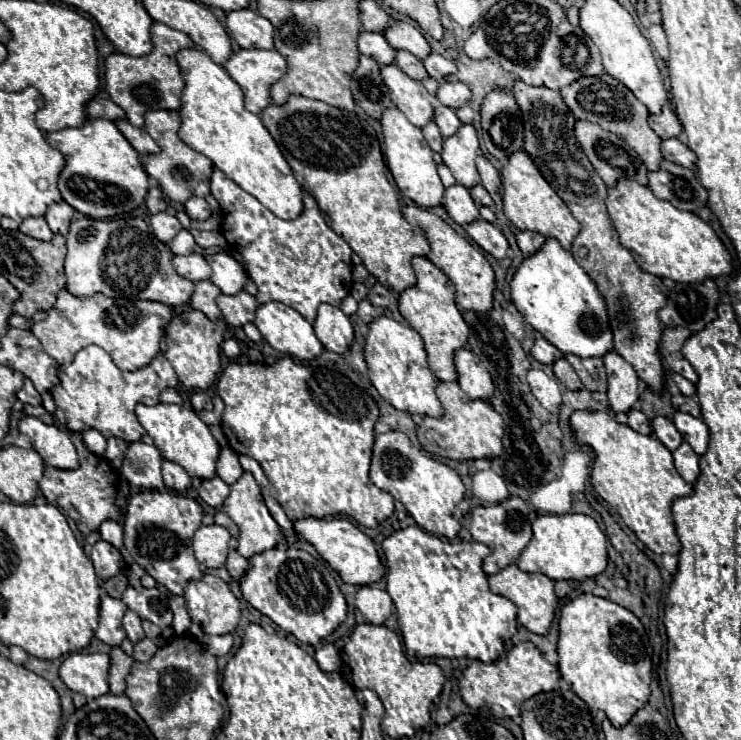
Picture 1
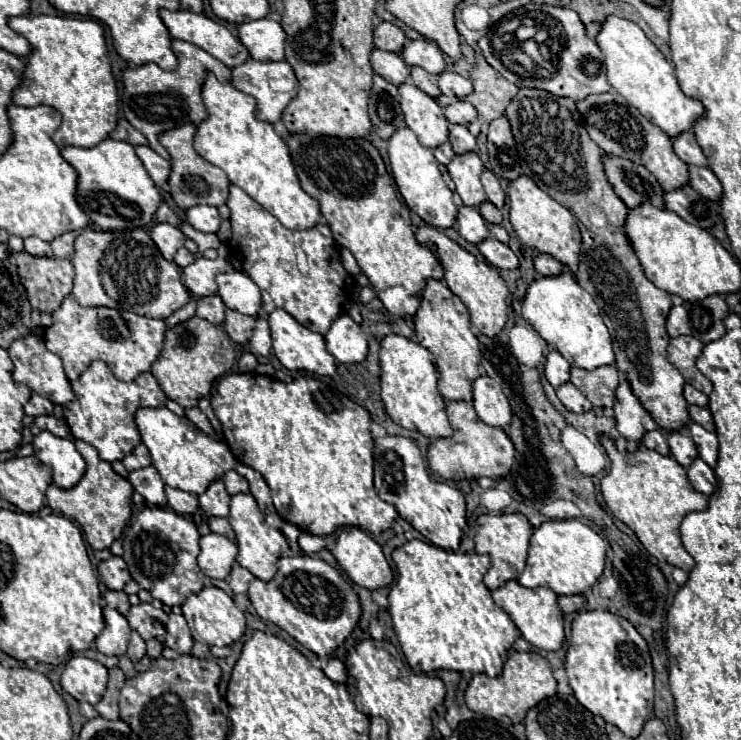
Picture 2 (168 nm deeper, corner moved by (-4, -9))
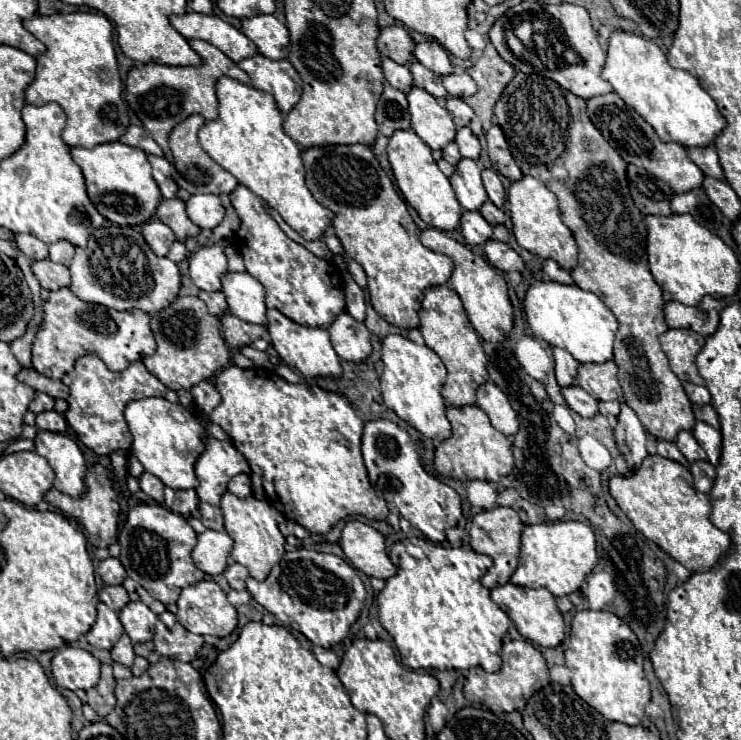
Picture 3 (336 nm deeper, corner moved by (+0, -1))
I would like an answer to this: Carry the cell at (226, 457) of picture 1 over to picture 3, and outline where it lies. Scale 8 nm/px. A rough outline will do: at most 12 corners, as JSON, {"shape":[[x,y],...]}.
{"shape":[[236,475],[228,491],[240,499],[252,497],[250,475]]}

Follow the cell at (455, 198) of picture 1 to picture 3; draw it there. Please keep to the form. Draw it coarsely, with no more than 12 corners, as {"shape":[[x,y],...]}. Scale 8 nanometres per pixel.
{"shape":[[464,211],[460,229],[468,245],[484,245],[492,225],[478,211]]}

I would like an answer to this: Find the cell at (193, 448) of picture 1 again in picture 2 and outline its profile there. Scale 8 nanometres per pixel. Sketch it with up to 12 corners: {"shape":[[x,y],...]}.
{"shape":[[138,409],[164,483],[200,495],[236,459],[188,417]]}

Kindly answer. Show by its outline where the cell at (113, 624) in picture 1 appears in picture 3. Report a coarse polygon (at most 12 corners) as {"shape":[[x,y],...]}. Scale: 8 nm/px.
{"shape":[[98,603],[98,619],[86,641],[112,649],[124,627],[108,605]]}

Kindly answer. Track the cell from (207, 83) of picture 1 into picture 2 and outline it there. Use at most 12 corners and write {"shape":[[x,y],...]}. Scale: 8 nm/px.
{"shape":[[208,73],[196,153],[286,229],[314,227],[288,147],[254,97]]}

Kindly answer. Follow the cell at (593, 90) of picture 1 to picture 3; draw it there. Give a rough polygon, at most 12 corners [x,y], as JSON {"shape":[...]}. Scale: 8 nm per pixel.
{"shape":[[618,93],[588,99],[588,115],[626,163],[674,193],[704,173],[664,143]]}

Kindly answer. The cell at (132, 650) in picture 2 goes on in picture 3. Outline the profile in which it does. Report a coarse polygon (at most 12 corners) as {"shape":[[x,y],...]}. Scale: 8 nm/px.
{"shape":[[128,635],[112,647],[112,661],[132,667],[134,651]]}

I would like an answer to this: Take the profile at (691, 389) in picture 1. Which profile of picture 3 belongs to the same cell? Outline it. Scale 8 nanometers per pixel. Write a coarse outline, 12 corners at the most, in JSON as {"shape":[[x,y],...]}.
{"shape":[[686,383],[684,389],[692,403],[710,403],[706,387]]}

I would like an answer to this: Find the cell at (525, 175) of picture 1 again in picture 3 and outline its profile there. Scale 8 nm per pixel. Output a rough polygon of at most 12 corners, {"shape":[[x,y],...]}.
{"shape":[[526,175],[508,191],[520,247],[544,273],[574,285],[572,231],[556,195]]}

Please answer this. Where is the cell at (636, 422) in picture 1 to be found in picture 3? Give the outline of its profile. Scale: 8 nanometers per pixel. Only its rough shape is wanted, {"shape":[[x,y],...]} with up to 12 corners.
{"shape":[[656,441],[658,455],[678,461],[684,467],[690,463],[678,451],[676,443]]}

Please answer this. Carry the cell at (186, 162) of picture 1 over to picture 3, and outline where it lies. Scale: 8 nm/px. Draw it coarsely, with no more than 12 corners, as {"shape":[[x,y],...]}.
{"shape":[[202,115],[170,133],[176,171],[192,193],[232,193],[236,177],[200,145]]}

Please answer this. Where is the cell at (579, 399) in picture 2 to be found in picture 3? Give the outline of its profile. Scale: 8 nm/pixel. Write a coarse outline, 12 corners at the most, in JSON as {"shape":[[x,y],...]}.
{"shape":[[582,387],[562,389],[572,411],[590,419],[598,413],[598,401]]}

